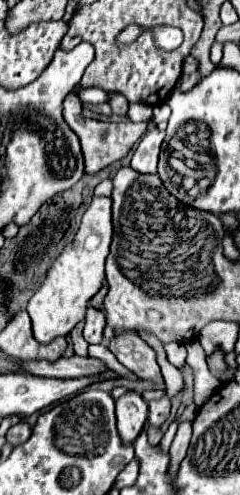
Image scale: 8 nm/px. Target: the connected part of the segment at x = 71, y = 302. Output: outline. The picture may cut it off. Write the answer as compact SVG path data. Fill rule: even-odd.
M94 198L88 206L82 224L70 244L64 246L60 256L54 260L44 282L30 298L26 310L32 320L34 338L42 344L52 342L58 336L68 336L70 330L84 320L90 298L102 288L106 274L104 264L108 256L108 246L112 240L112 200Z

